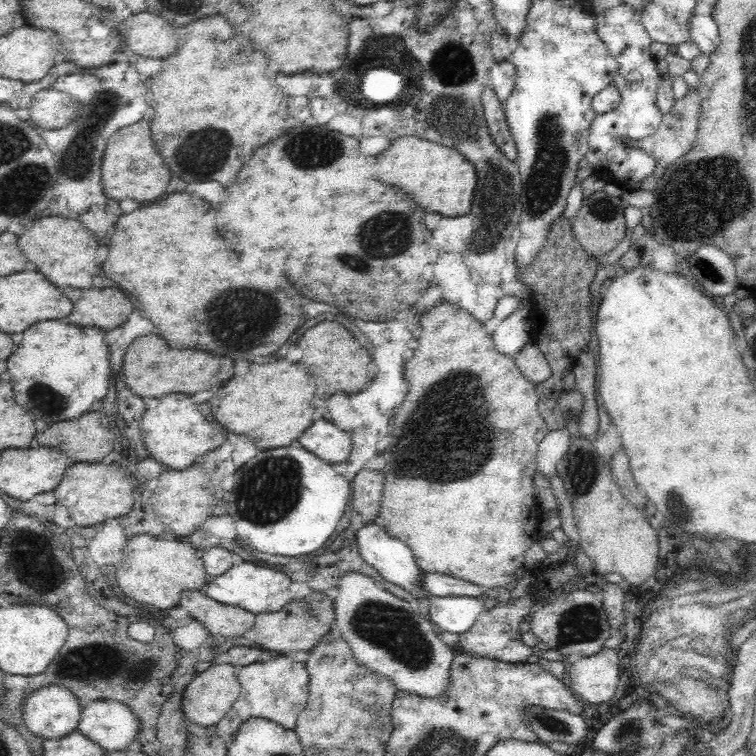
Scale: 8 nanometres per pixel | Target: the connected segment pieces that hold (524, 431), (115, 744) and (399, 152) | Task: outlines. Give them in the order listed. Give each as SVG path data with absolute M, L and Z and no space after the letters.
M440 302L440 304L434 304L434 308L426 310L421 318L416 339L418 346L414 358L407 361L403 372L408 382L408 396L395 410L396 430L391 434L391 443L382 453L386 458L383 468L385 485L378 520L390 536L401 540L410 547L414 555L414 562L421 572L438 572L446 576L458 577L479 587L506 586L516 581L516 571L523 566L526 551L534 542L538 542L542 535L538 529L538 523L543 513L540 512L540 507L533 496L533 482L539 442L544 440L549 431L536 408L538 396L534 384L522 377L514 358L503 356L497 351L493 337L486 331L485 325L480 320L476 320L470 312L451 302L448 304Z
M97 700L83 707L77 730L108 752L138 747L138 717L115 700Z
M401 136L376 158L376 170L382 182L402 188L424 212L438 212L450 218L470 212L476 172L465 156L455 149L414 136Z

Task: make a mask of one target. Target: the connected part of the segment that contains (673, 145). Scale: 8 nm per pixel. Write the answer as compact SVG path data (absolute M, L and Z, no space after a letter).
M696 88L688 91L683 98L676 101L670 112L663 114L662 122L654 134L636 142L656 163L664 162L666 169L675 165L682 156L686 156L686 153L694 146L698 130L699 100Z

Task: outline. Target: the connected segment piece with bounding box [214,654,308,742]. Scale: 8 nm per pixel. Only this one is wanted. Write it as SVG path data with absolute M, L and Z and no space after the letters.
M283 654L281 657L276 658L276 660L255 662L243 667L237 679L241 686L240 696L226 713L226 716L223 716L222 720L215 724L214 734L216 736L225 739L227 742L228 739L233 737L234 733L237 733L241 724L250 719L266 719L280 724L286 730L295 730L298 716L305 709L308 698L308 673L306 673L306 667L304 667L303 662L294 661L291 656Z

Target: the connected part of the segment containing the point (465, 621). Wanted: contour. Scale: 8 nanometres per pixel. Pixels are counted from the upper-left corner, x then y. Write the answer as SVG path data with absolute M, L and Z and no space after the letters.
M476 596L430 597L430 620L440 632L461 635L485 611L483 598Z

